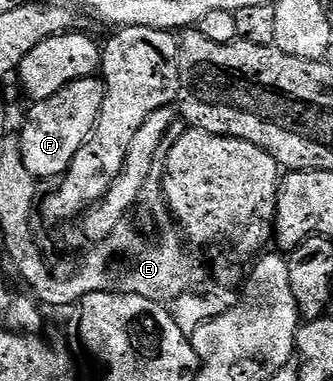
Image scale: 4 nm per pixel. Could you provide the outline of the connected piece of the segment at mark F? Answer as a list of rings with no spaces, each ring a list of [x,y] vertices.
[[[94,75],[84,77],[51,95],[51,99],[30,104],[29,114],[25,117],[25,126],[19,129],[21,139],[21,162],[23,167],[34,179],[41,177],[53,177],[60,179],[71,167],[71,159],[75,159],[75,154],[79,152],[79,147],[87,143],[87,139],[93,134],[93,128],[97,126],[97,120],[103,107],[103,95],[105,94],[105,83],[100,76]]]

